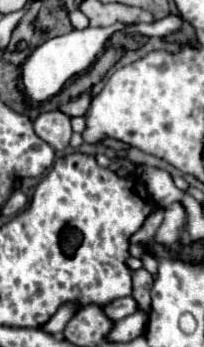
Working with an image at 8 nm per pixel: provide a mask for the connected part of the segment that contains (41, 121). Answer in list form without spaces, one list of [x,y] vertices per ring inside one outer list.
[[[55,109],[55,111],[47,111],[47,113],[41,113],[35,123],[35,133],[47,141],[55,151],[65,151],[69,147],[69,139],[73,135],[71,131],[71,121],[69,117]]]

